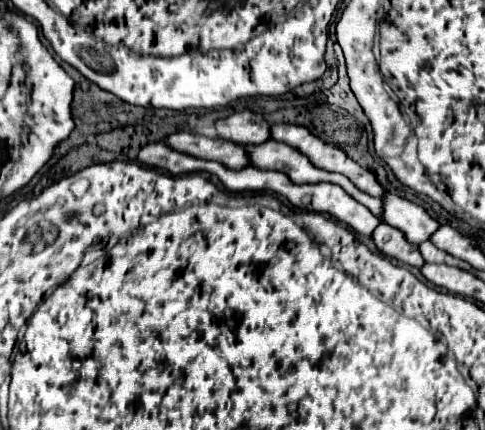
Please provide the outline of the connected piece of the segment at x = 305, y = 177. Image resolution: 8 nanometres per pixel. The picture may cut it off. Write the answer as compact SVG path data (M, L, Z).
M269 139L267 143L259 143L259 145L245 145L247 149L247 159L255 165L255 167L263 167L263 169L273 169L273 171L283 171L293 183L321 183L321 181L327 181L327 183L335 183L339 187L343 187L355 201L359 201L361 205L365 205L367 209L371 209L375 215L379 215L381 211L381 199L377 197L371 197L363 191L359 191L353 183L349 183L347 177L343 177L341 173L327 173L323 169L317 169L315 165L307 163L307 157L301 155L299 151L295 151L293 147L287 147L285 143L279 143L279 141L273 141Z

